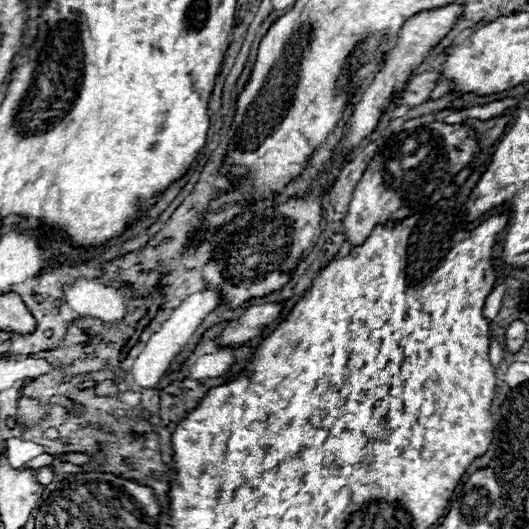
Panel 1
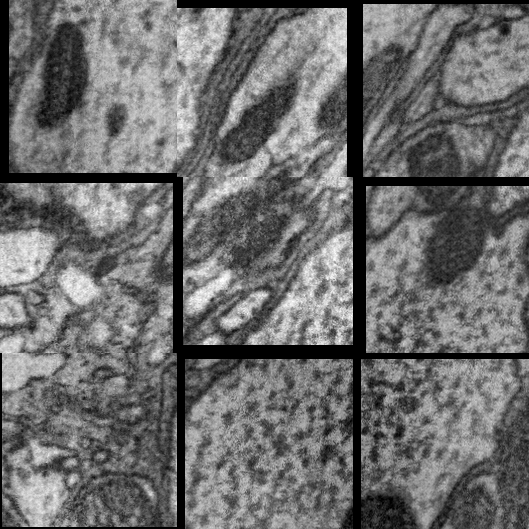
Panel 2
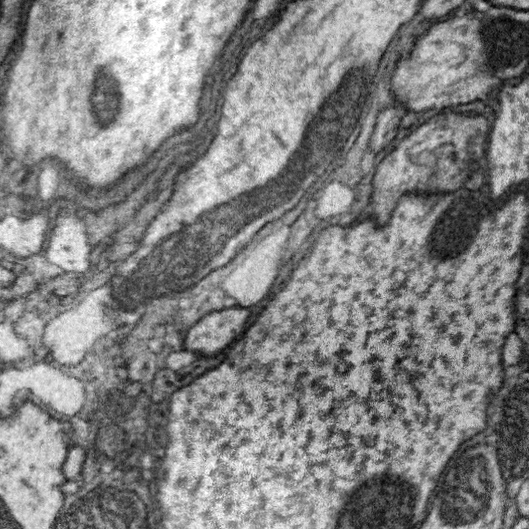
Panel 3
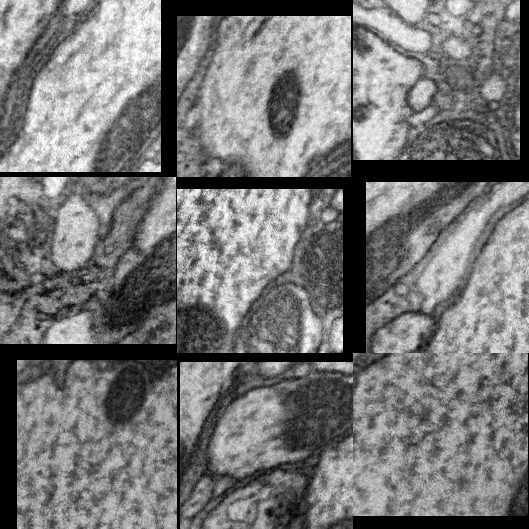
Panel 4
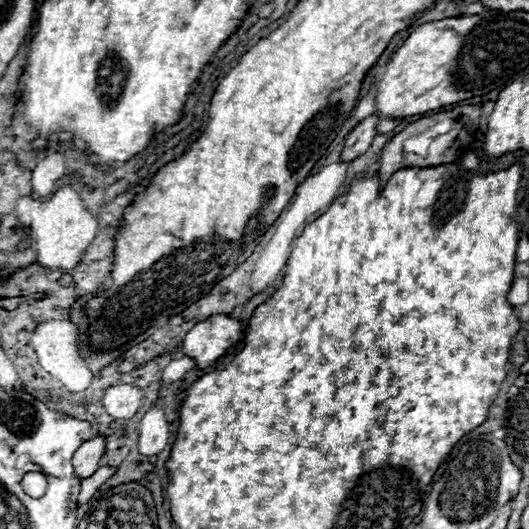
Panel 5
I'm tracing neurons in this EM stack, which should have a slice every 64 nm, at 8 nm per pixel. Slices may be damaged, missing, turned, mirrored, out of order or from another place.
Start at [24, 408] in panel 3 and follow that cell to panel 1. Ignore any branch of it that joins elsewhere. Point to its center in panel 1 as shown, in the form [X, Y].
[17, 492]

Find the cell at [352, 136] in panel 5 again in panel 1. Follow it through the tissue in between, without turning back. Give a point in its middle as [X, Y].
[419, 87]

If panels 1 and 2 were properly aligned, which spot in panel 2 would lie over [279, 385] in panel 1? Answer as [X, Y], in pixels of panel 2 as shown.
[278, 380]

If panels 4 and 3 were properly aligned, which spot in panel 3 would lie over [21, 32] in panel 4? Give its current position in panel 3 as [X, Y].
[209, 34]

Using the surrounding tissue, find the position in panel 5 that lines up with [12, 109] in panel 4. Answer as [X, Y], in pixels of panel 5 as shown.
[200, 116]

